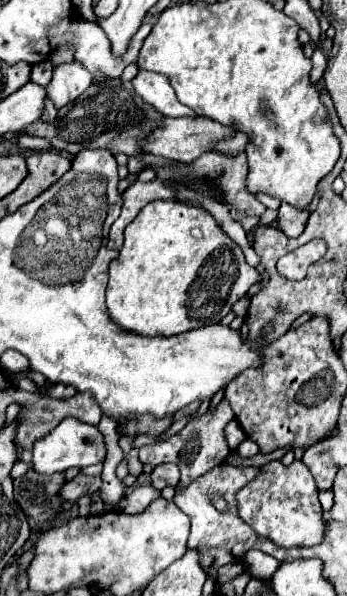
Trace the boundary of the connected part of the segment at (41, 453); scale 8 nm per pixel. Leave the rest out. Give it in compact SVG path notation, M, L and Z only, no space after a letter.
M65 418L55 430L51 430L45 438L35 442L33 446L33 468L39 474L55 474L65 472L67 468L81 468L89 464L99 464L107 456L107 448L103 442L103 434L97 426L83 424L75 418Z

